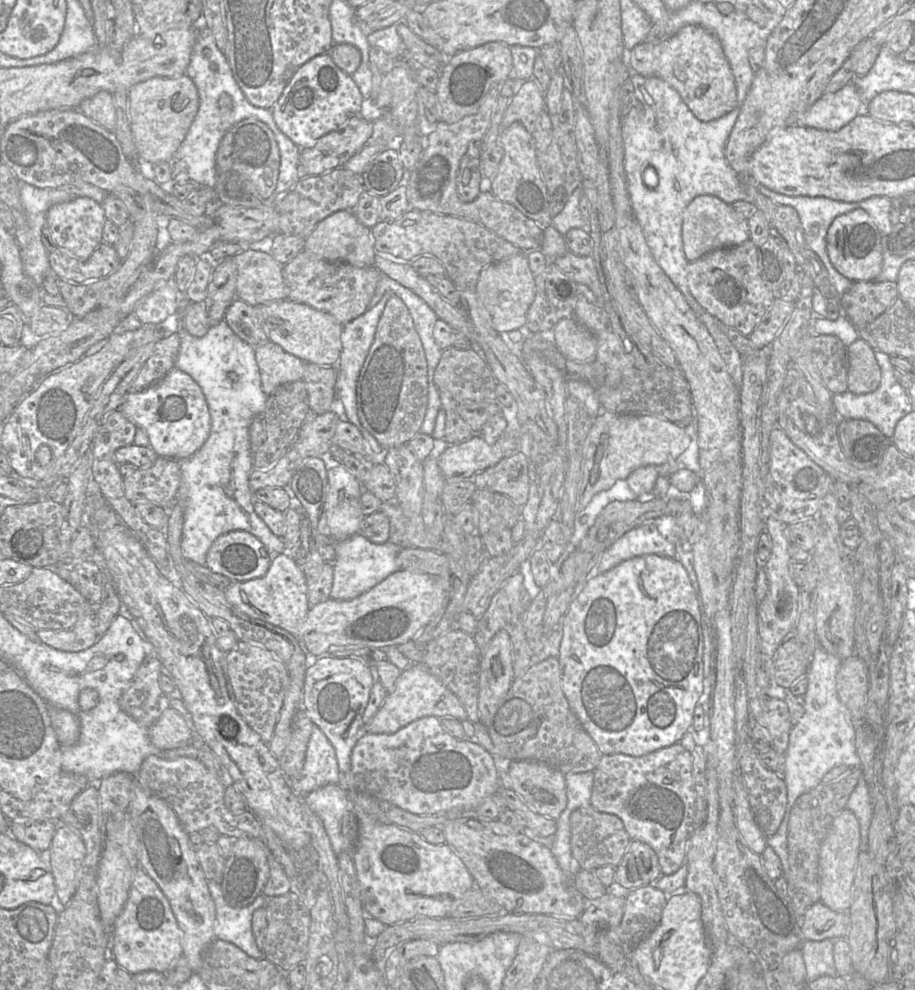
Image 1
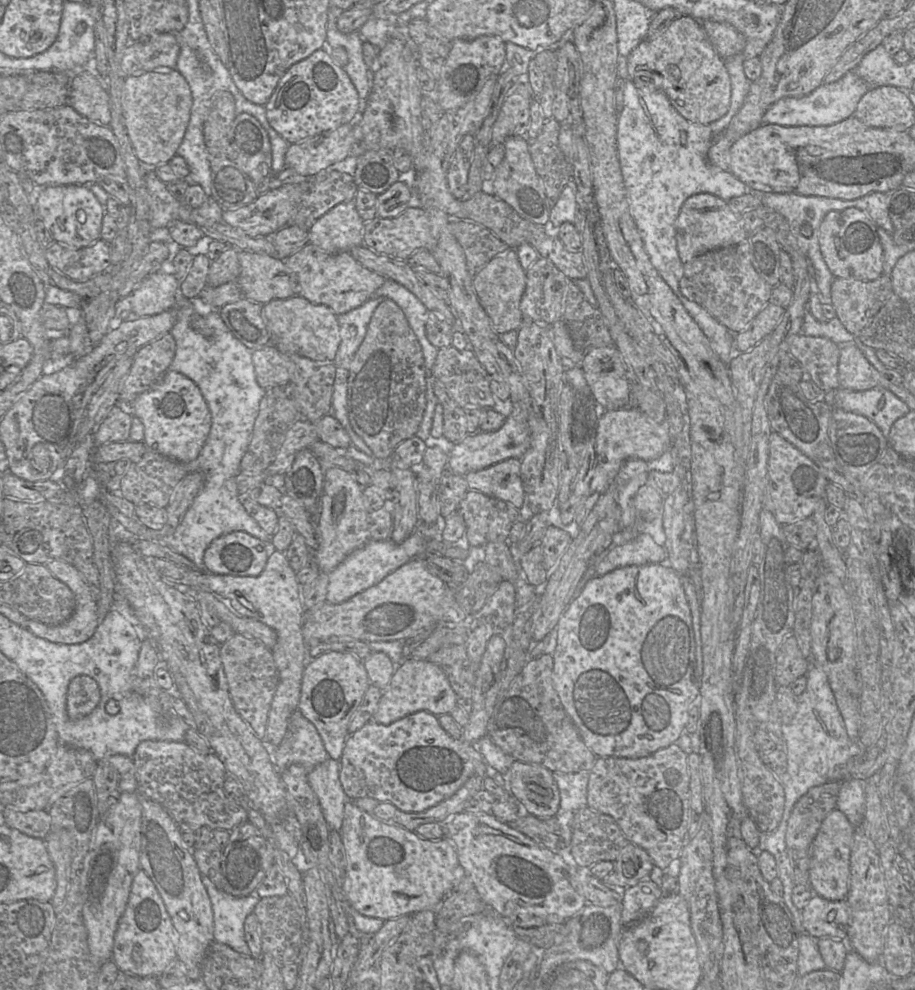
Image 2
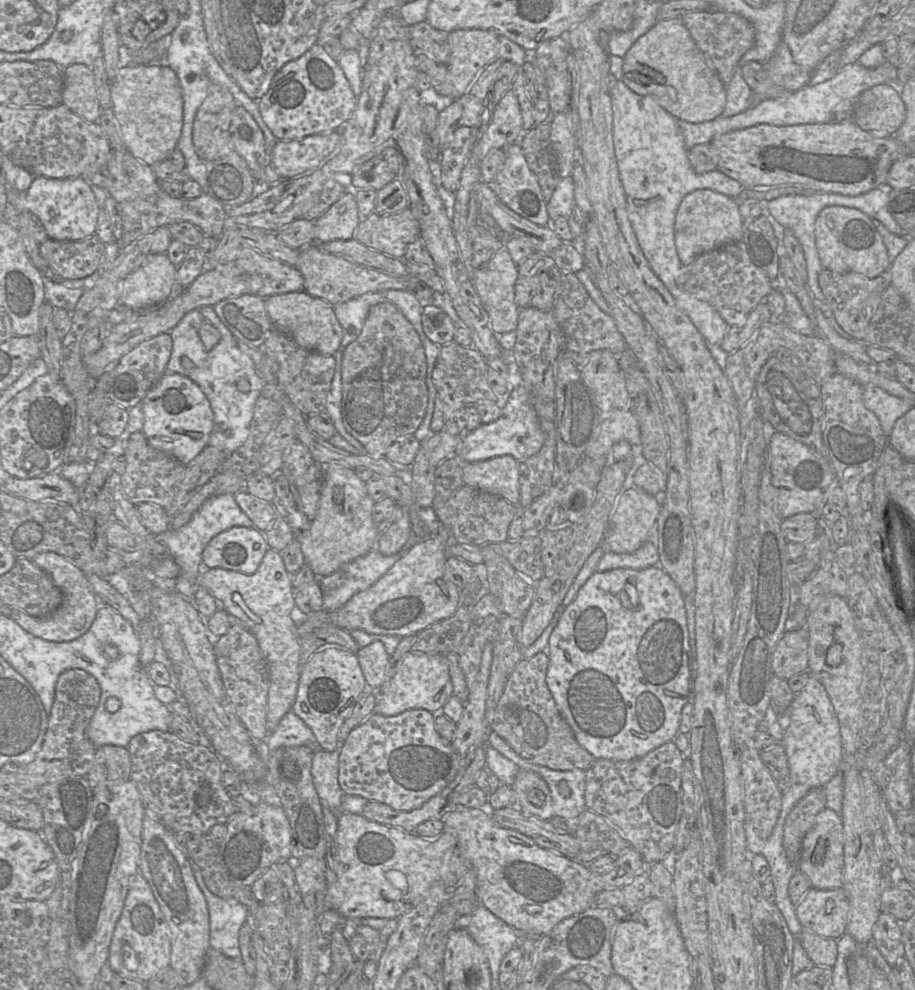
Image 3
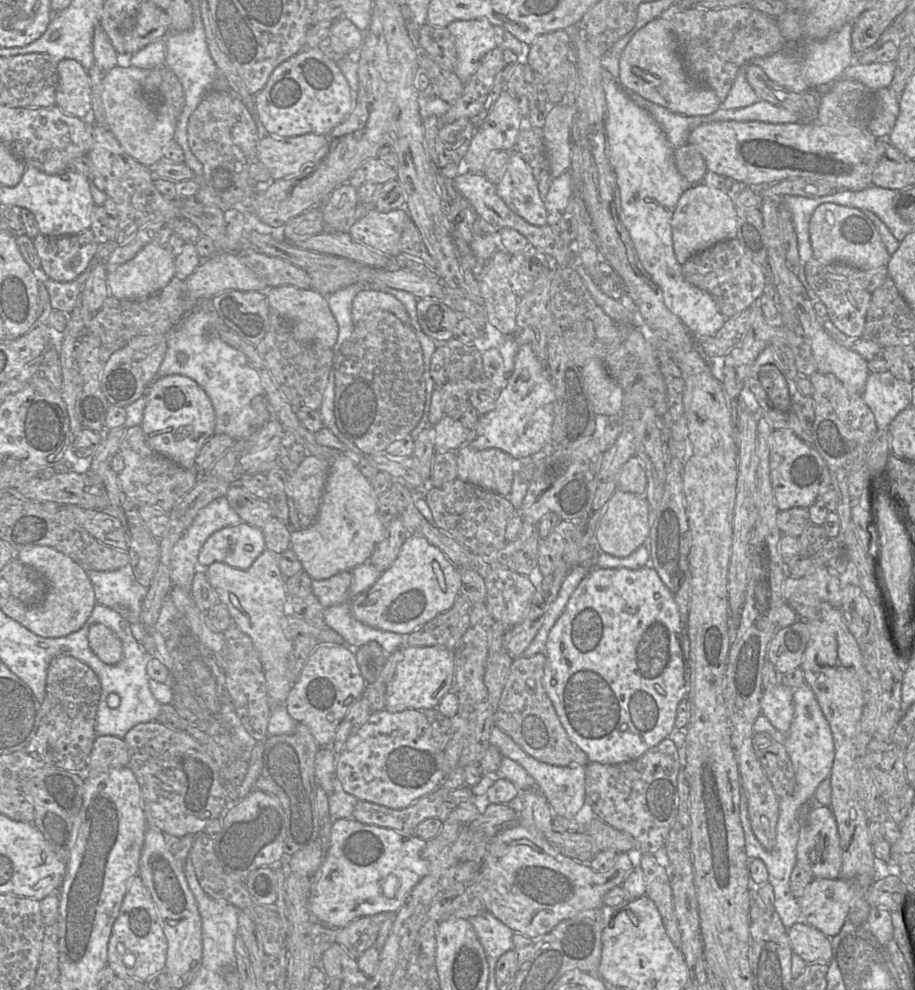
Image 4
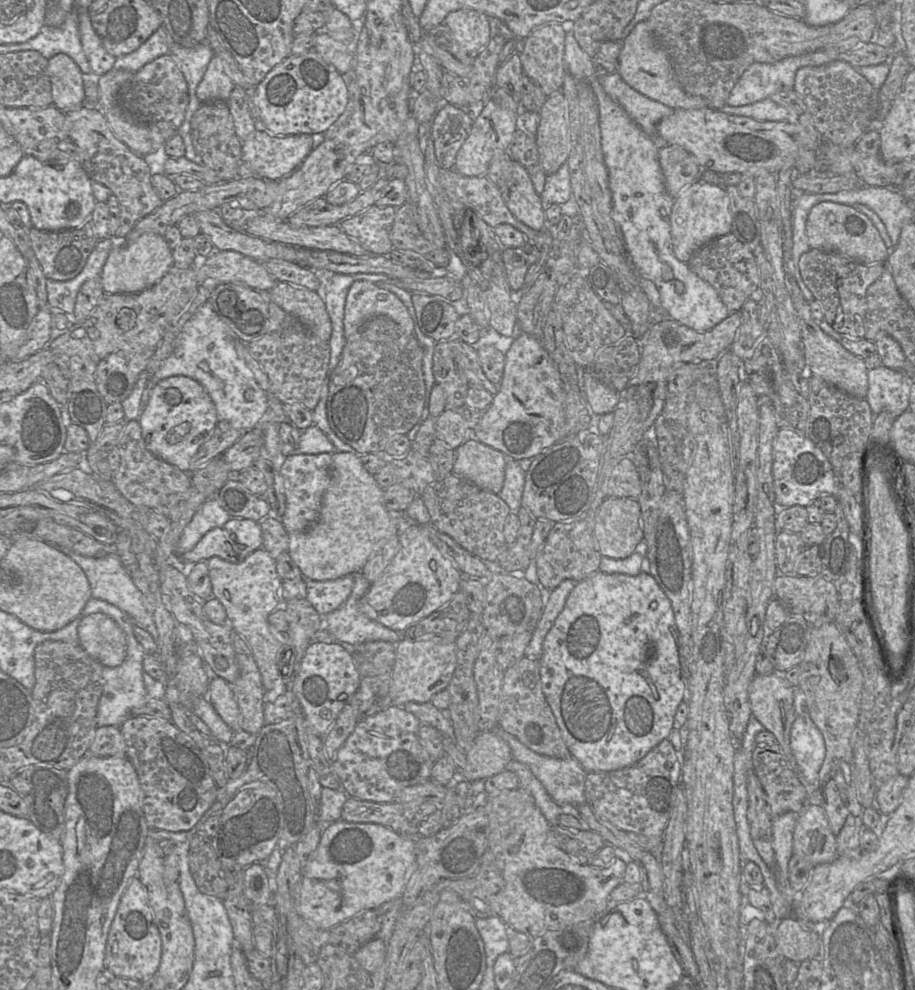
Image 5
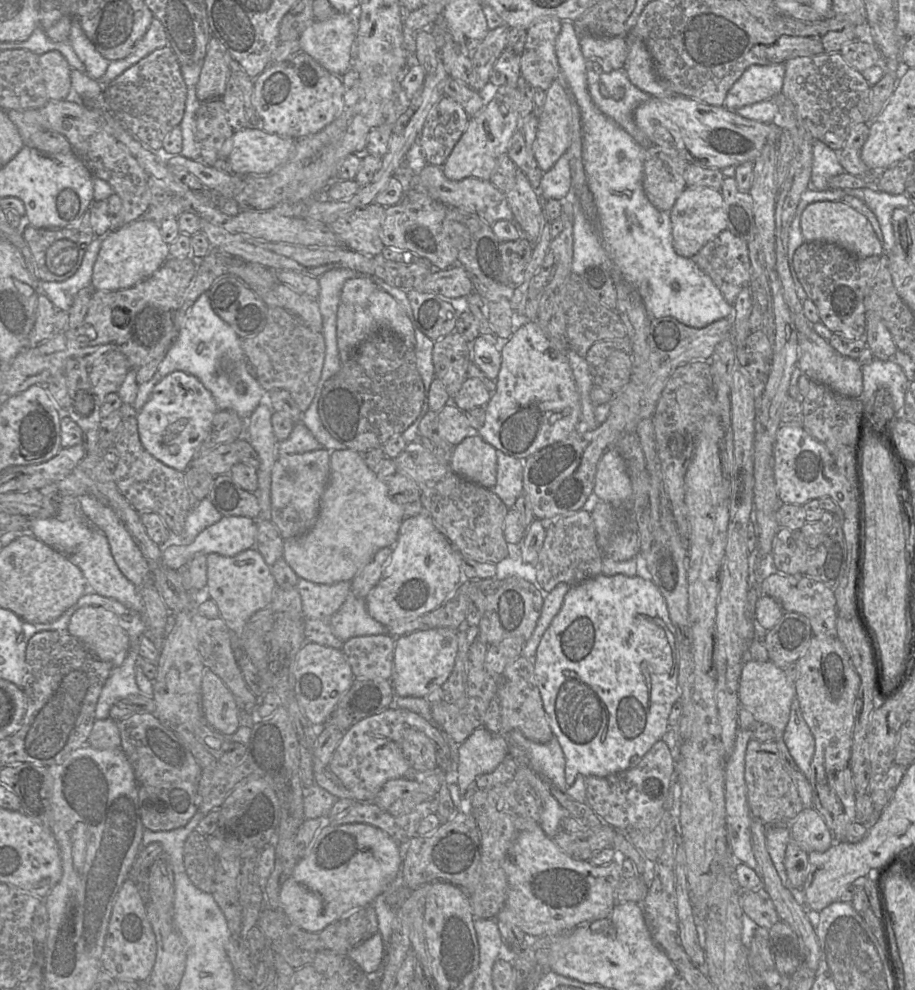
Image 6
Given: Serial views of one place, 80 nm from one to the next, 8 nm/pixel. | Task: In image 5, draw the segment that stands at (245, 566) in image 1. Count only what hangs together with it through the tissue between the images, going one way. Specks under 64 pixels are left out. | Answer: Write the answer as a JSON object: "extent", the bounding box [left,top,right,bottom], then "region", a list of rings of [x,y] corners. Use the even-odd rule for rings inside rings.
{"extent":[179,518,260,565],"region":[[[231,518],[224,525],[207,532],[192,550],[182,554],[179,559],[184,565],[207,562],[212,557],[238,564],[260,548],[260,523],[250,519]]]}

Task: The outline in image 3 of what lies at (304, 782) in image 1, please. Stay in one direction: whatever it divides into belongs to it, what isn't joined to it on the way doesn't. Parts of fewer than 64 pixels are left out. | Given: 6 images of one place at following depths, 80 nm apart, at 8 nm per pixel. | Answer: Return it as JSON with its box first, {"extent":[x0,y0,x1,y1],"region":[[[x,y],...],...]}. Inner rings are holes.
{"extent":[263,710,319,753],"region":[[[291,710],[279,722],[277,728],[263,739],[270,753],[281,747],[308,746],[314,752],[319,749],[312,730]]]}

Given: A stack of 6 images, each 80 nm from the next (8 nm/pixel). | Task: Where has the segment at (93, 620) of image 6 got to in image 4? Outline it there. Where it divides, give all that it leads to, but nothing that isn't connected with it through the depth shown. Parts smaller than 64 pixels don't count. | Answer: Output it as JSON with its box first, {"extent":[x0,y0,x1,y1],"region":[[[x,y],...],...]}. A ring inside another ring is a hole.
{"extent":[88,624,123,665],"region":[[[93,624],[88,633],[88,642],[95,655],[107,665],[116,665],[123,658],[122,642],[103,624]]]}

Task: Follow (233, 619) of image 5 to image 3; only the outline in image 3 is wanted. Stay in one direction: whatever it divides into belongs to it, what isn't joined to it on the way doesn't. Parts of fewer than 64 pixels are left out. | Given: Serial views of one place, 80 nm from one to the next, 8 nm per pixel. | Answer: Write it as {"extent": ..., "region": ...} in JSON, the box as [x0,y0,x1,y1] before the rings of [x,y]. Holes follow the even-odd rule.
{"extent":[197,549,301,732],"region":[[[268,549],[261,564],[253,574],[244,574],[223,568],[202,568],[197,578],[197,585],[205,588],[230,614],[233,621],[241,623],[256,638],[257,643],[267,661],[270,673],[270,687],[268,692],[267,729],[273,732],[281,719],[292,710],[296,699],[298,683],[301,673],[300,644],[298,640],[297,620],[299,613],[295,608],[295,589],[291,583],[292,574],[284,566],[280,552]]]}

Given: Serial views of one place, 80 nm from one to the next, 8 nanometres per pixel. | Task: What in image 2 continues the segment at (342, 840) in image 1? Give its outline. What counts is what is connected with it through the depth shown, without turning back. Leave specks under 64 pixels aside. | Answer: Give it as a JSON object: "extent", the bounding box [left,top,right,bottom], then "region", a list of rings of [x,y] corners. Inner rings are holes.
{"extent":[308,758,351,831],"region":[[[329,758],[308,773],[308,782],[316,794],[330,830],[340,831],[344,808],[351,801],[343,790],[339,778],[340,762]]]}

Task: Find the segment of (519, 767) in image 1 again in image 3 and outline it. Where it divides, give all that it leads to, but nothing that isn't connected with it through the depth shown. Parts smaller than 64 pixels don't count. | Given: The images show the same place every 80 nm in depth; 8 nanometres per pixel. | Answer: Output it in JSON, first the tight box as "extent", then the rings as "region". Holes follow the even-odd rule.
{"extent":[511,769,554,820],"region":[[[520,769],[511,788],[517,795],[517,804],[513,808],[542,820],[550,820],[554,816],[550,789],[539,774]]]}

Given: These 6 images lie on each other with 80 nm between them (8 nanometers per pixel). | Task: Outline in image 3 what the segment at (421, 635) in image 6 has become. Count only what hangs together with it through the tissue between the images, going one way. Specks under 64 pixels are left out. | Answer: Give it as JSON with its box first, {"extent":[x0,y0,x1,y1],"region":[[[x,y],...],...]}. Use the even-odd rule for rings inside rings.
{"extent":[375,651,453,716],"region":[[[410,651],[404,655],[395,674],[375,692],[378,693],[375,712],[383,716],[396,716],[411,709],[424,709],[438,714],[453,695],[448,662],[444,654]]]}

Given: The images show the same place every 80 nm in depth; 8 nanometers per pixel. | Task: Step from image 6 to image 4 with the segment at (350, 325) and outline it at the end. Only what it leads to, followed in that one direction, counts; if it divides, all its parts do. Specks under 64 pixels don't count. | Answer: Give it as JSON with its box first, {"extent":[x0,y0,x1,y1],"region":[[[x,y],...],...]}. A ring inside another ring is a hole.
{"extent":[351,290,411,326],"region":[[[362,290],[354,297],[351,310],[354,324],[373,310],[388,311],[405,325],[411,326],[411,320],[405,306],[393,295],[376,290]]]}

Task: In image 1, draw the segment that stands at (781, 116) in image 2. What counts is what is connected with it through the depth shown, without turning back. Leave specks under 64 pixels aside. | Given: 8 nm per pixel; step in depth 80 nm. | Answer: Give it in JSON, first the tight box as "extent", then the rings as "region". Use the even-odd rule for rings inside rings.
{"extent":[793,81,863,131],"region":[[[851,81],[834,93],[825,92],[808,110],[797,114],[793,125],[838,131],[863,111],[863,100]]]}

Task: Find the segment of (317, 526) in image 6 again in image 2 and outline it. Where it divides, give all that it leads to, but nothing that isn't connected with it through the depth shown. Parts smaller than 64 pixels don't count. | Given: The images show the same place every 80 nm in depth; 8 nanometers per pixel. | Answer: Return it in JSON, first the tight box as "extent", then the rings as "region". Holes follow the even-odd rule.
{"extent":[313,467,370,573],"region":[[[325,467],[318,520],[320,545],[313,552],[314,561],[320,571],[330,573],[348,555],[370,541],[369,514],[370,512],[365,506],[363,487],[359,485],[355,478],[340,467]]]}

